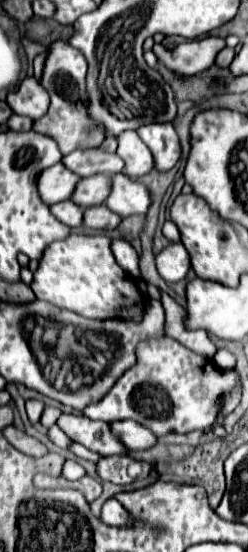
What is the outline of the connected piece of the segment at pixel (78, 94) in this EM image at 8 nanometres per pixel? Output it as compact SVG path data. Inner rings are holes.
M56 40L46 48L46 62L44 62L44 70L42 70L42 86L48 90L50 94L50 108L48 112L34 122L36 132L46 134L50 138L56 140L58 148L62 154L70 154L76 148L96 148L102 144L104 134L100 130L100 126L86 118L86 58L70 48L68 42L64 40Z

